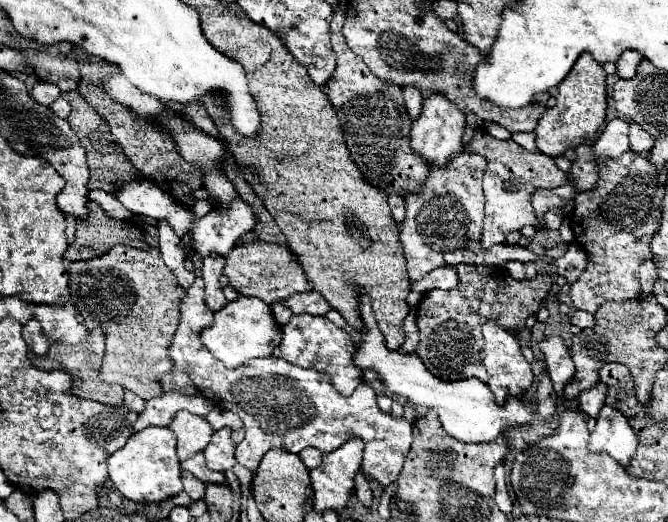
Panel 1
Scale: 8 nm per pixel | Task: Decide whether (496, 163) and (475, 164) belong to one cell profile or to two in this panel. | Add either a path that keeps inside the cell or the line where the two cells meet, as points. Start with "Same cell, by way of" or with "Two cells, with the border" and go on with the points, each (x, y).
Two cells, with the border (464, 150), (467, 153), (479, 154), (487, 160), (487, 168), (482, 178), (484, 194)

